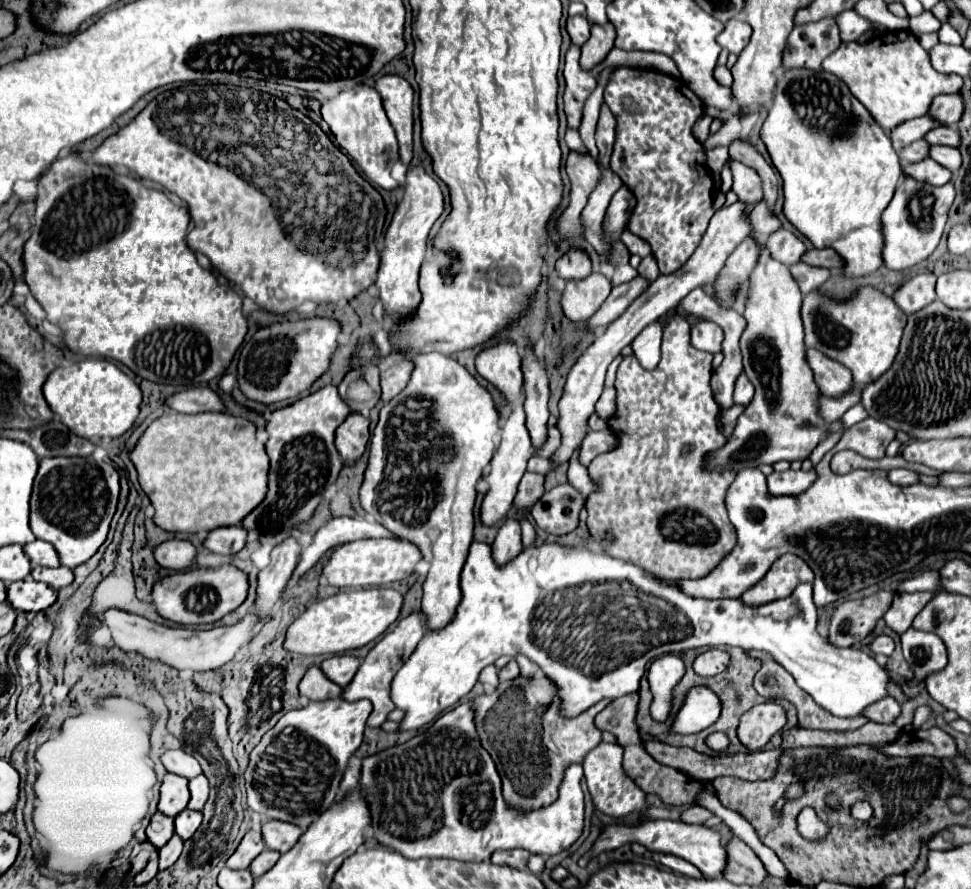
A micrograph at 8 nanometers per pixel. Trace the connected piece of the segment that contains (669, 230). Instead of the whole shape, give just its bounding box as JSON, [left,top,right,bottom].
[604,67,714,273]

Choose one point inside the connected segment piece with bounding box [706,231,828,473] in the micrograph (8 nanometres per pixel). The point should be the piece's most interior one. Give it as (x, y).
(782, 422)

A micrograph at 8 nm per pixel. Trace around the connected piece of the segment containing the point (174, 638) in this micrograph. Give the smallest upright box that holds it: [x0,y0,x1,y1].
[104,609,252,671]

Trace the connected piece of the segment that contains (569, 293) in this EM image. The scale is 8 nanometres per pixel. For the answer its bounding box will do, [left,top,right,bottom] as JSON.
[560,273,610,323]

